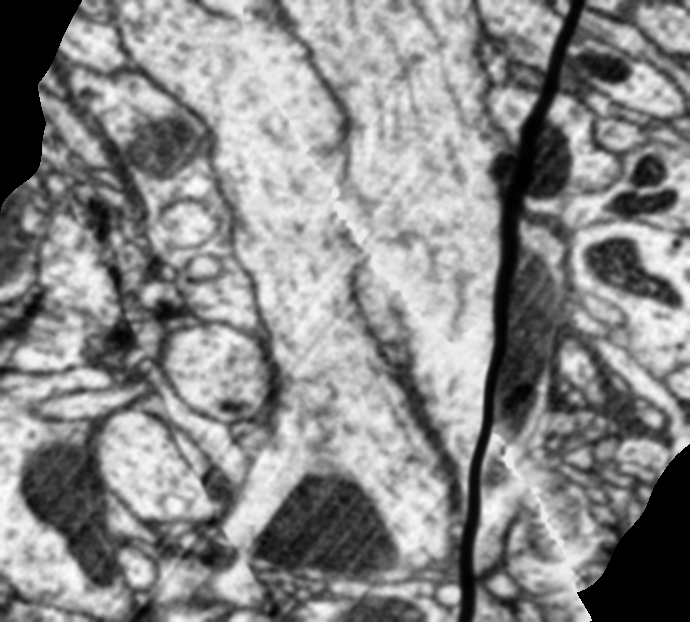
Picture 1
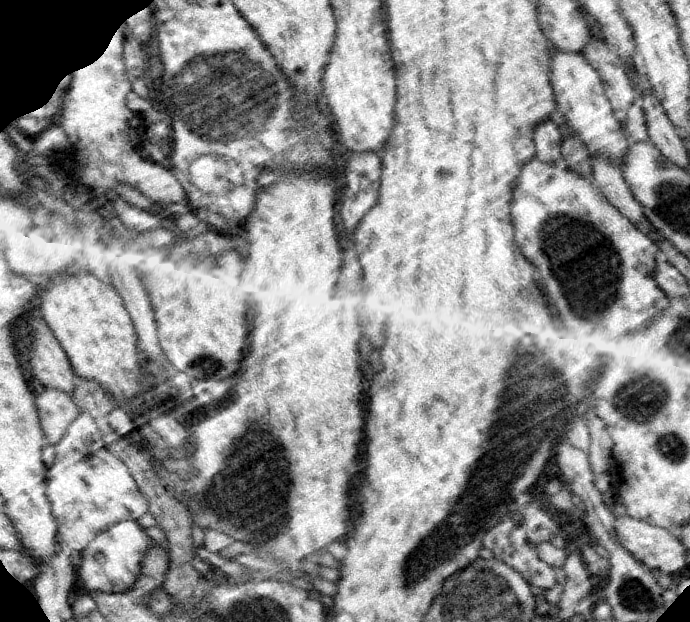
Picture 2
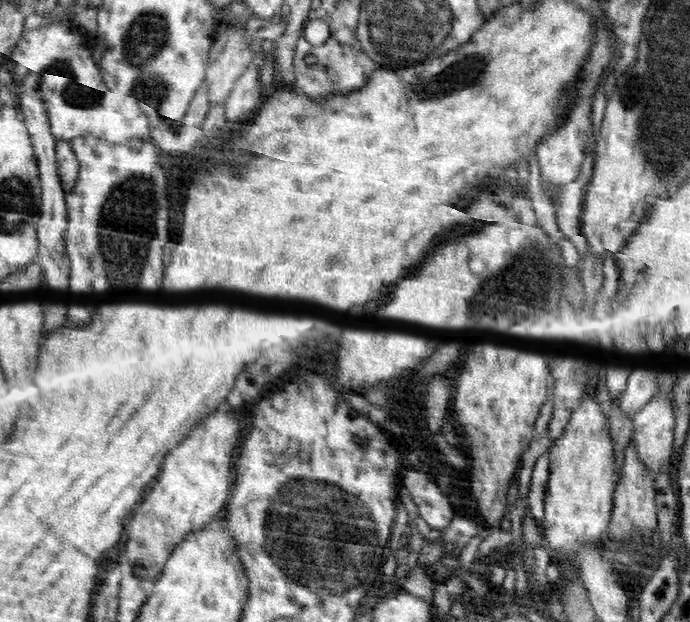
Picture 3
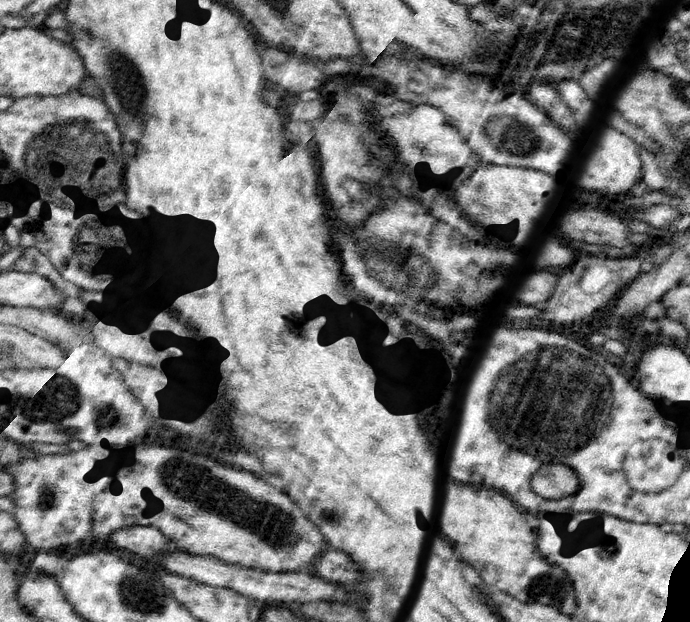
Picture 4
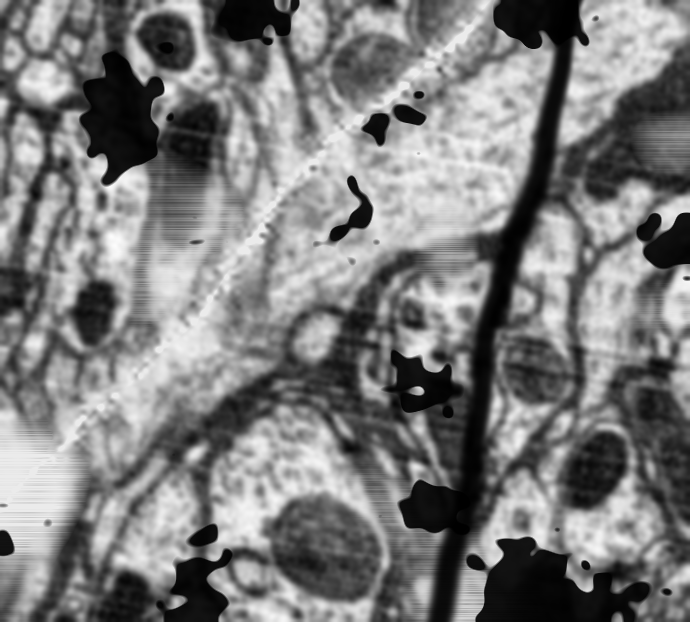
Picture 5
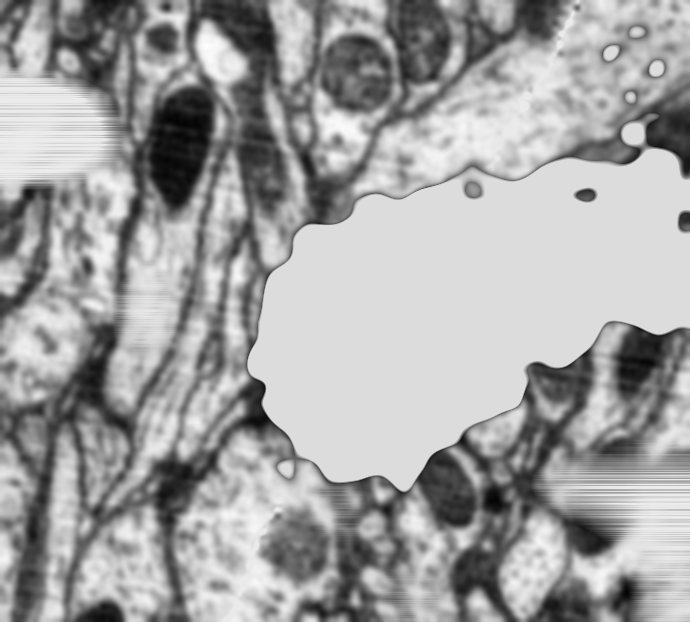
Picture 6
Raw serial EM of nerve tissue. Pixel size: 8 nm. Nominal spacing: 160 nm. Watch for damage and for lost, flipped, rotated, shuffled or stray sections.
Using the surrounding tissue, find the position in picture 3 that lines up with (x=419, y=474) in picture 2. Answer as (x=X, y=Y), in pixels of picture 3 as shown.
(x=374, y=163)

